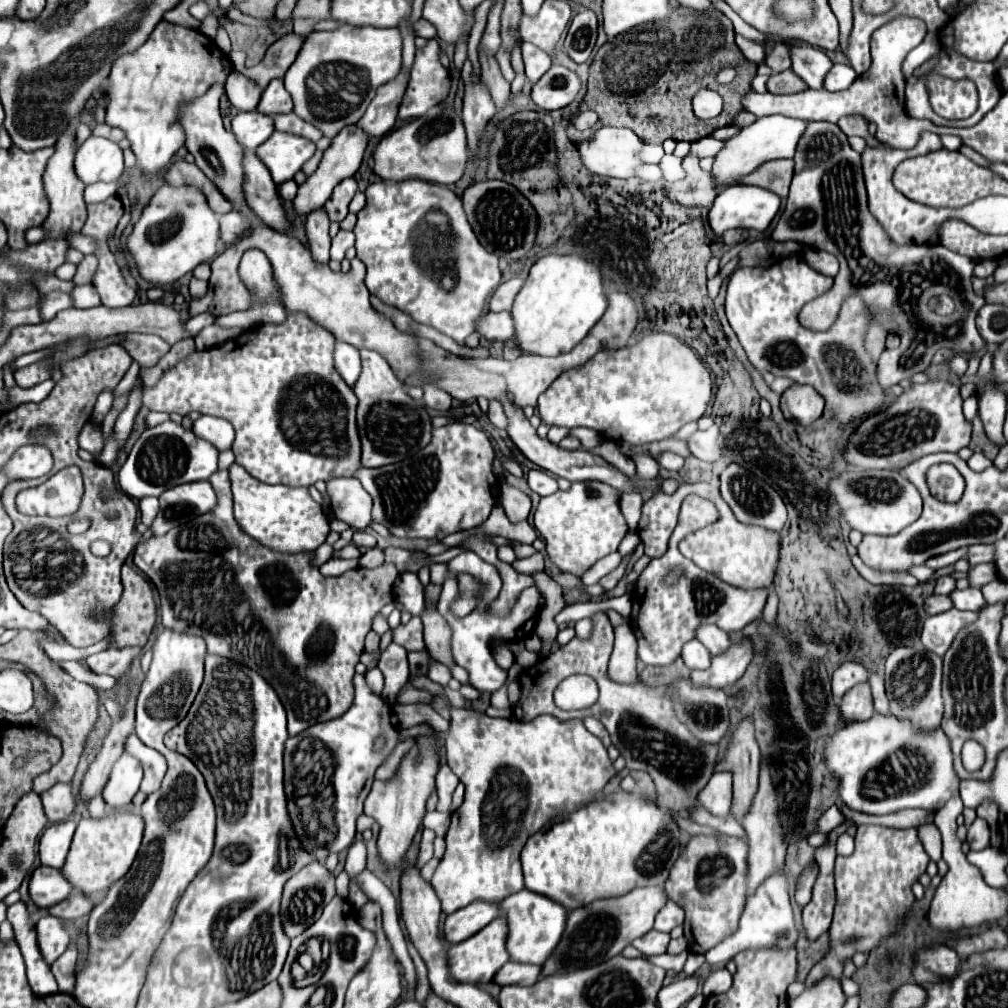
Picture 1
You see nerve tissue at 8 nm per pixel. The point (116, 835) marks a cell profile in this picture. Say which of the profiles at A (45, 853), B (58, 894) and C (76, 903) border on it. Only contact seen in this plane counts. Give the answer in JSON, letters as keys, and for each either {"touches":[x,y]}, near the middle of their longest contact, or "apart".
{"A":{"touches":[69,845]},"B":{"touches":[66,879]},"C":{"touches":[82,893]}}

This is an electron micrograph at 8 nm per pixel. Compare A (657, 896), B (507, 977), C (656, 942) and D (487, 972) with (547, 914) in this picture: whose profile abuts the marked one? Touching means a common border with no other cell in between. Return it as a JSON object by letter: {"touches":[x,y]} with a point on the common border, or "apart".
{"A":{"touches":[558,940]},"B":{"touches":[525,962]},"C":"apart","D":{"touches":[505,937]}}

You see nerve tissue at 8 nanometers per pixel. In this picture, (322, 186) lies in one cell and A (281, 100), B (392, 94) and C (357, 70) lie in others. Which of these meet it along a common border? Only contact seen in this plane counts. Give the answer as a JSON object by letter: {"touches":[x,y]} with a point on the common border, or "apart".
{"A":"apart","B":{"touches":[363,130]},"C":{"touches":[342,128]}}

